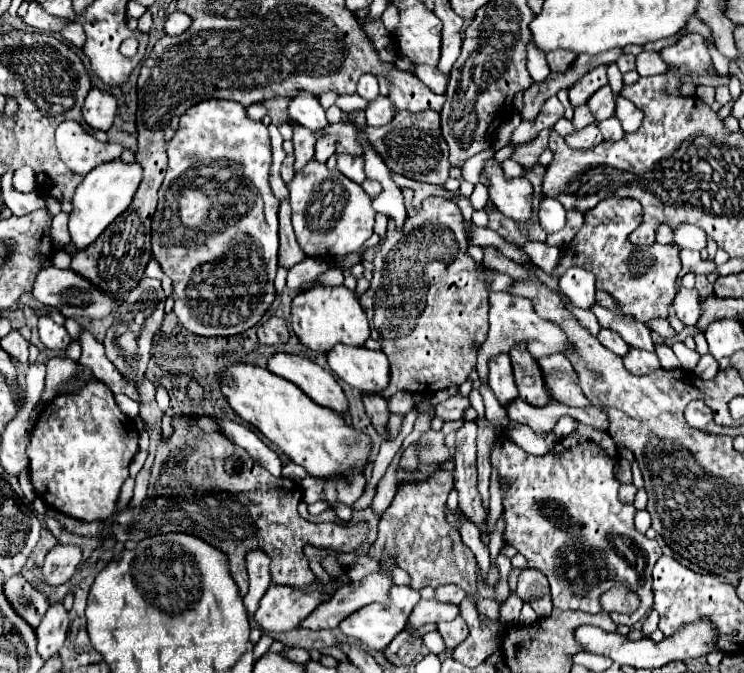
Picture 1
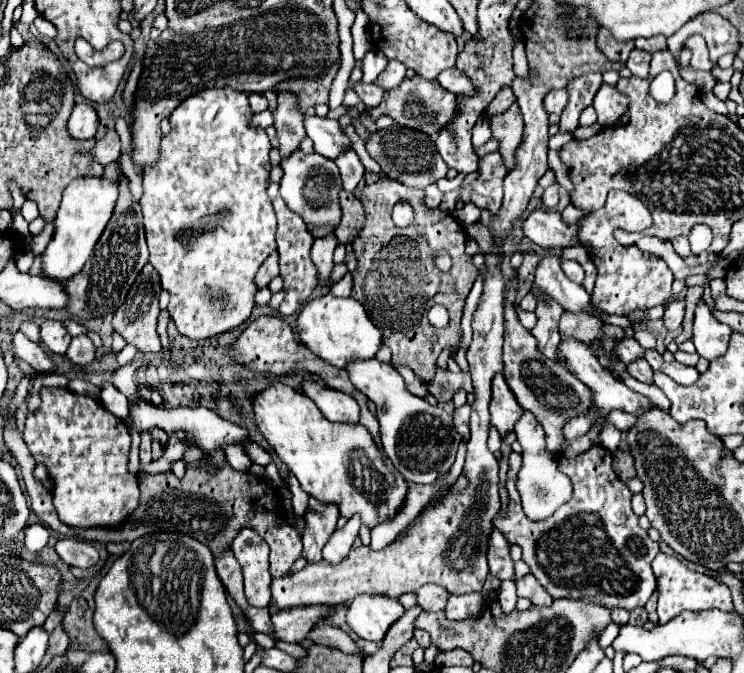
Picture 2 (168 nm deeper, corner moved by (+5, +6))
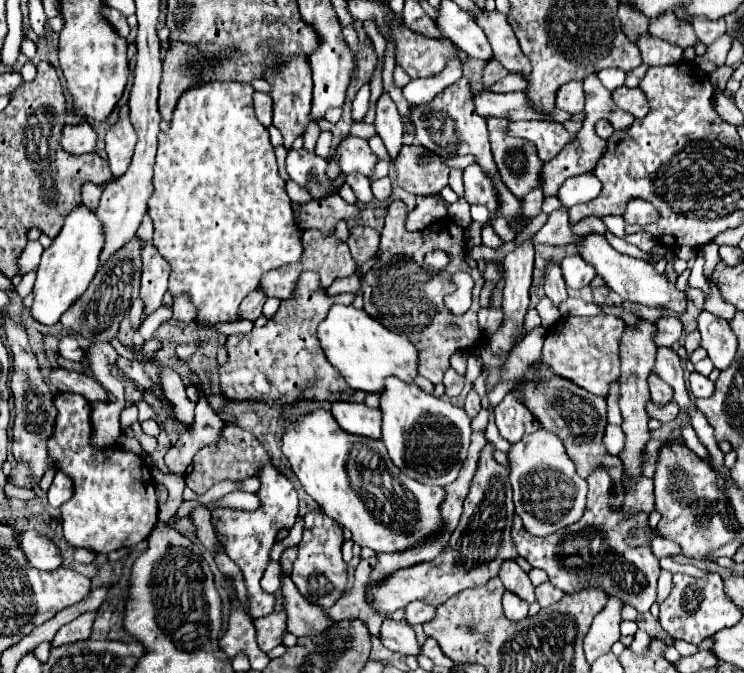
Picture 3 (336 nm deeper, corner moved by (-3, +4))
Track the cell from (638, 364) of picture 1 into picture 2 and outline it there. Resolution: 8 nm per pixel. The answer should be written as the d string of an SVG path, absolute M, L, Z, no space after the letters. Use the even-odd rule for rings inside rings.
M638 359L638 361L632 361L632 363L628 363L628 373L634 377L634 379L638 379L638 381L642 381L642 383L652 383L652 375L654 375L654 371L652 371L652 367L648 365L648 361L646 359Z

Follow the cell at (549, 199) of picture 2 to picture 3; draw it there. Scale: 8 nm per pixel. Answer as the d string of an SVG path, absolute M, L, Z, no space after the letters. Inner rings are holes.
M584 173L584 175L572 177L564 183L558 191L558 199L564 207L570 209L576 203L586 203L586 201L594 199L598 193L600 193L600 181L592 173Z

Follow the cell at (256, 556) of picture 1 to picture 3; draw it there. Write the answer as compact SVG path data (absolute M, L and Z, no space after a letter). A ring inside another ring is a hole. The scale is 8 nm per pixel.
M272 463L264 465L258 473L262 485L258 489L258 497L262 501L262 507L258 511L232 511L232 509L216 509L212 511L212 523L216 527L218 539L226 545L226 555L236 561L236 565L242 569L248 597L250 597L250 615L252 617L264 617L274 611L276 597L266 593L260 587L260 579L264 575L264 569L270 563L270 551L276 543L276 533L280 529L290 529L294 525L294 519L298 515L298 495L294 485L274 469Z

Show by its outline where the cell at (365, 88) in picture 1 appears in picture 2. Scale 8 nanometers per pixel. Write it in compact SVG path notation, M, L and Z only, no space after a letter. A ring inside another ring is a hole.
M356 83L356 93L358 93L358 97L362 99L364 107L366 107L368 111L372 111L374 107L378 107L378 105L382 103L382 99L384 99L384 95L386 95L386 89L384 89L382 85L376 85L376 83L370 83L370 85L366 85L366 83Z

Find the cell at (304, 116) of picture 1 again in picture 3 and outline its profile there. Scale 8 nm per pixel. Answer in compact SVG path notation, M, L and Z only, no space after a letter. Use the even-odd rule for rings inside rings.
M344 135L340 139L340 143L336 145L330 159L340 165L342 173L346 173L346 175L348 173L362 173L366 177L370 177L376 161L378 161L378 157L370 149L368 141L354 137L354 135Z

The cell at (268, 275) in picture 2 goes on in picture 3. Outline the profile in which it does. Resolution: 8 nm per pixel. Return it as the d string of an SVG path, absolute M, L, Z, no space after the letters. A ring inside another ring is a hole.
M256 287L256 291L252 291L248 295L248 299L244 299L244 303L240 305L240 319L252 319L256 321L262 313L262 307L266 303L266 295L262 291L262 287Z

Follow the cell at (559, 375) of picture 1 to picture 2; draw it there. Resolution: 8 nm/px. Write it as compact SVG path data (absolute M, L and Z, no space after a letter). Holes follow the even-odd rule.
M550 297L540 301L536 307L538 323L532 329L532 335L538 339L538 349L554 361L556 361L556 349L560 343L558 319L562 313L564 313L564 309L560 309L560 305L556 305L556 301L552 301Z

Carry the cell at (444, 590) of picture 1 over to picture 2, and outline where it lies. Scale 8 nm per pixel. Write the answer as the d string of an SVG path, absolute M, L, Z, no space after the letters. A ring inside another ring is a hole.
M424 585L416 591L416 605L426 613L444 609L446 601L448 601L448 591L440 585Z

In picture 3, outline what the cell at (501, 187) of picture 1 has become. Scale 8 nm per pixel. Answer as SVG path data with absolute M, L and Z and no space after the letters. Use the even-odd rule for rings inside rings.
M590 233L584 235L580 241L574 243L578 247L578 255L588 261L596 273L606 281L606 285L616 291L624 301L636 301L648 307L654 305L666 305L672 313L680 315L686 309L686 295L682 295L680 291L676 291L676 287L672 283L666 281L666 275L660 275L650 263L642 261L642 259L634 259L630 255L622 255L618 253L604 235L598 233Z

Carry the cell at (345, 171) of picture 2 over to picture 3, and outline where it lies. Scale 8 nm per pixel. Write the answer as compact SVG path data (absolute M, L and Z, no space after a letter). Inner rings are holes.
M360 173L346 175L346 183L352 187L352 191L354 191L354 195L358 197L358 201L362 201L362 203L372 203L374 195L372 195L372 191L370 191L370 181L368 181L364 175L360 175Z

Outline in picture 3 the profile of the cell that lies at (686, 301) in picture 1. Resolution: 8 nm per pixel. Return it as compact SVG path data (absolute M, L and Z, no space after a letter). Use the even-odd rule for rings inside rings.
M664 315L662 319L658 319L656 329L658 329L658 333L656 333L654 343L660 347L670 347L682 339L684 325L678 315Z

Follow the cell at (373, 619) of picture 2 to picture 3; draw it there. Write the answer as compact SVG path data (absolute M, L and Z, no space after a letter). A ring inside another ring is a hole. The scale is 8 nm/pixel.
M386 617L382 621L380 627L380 641L396 653L404 653L404 655L418 655L420 647L416 643L416 635L414 629L408 625L408 621L394 621L390 617Z

